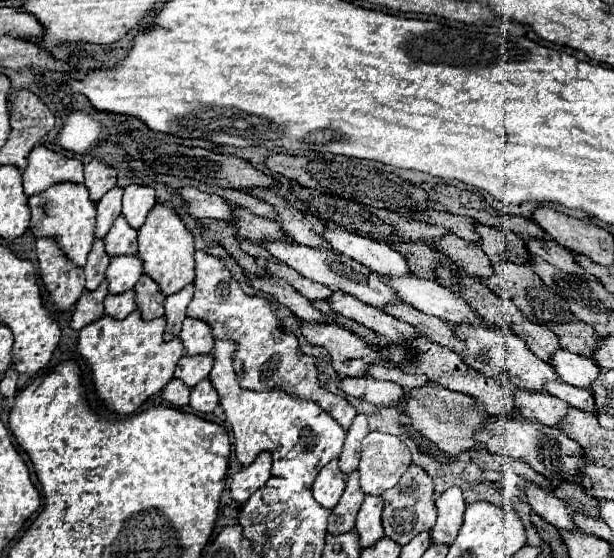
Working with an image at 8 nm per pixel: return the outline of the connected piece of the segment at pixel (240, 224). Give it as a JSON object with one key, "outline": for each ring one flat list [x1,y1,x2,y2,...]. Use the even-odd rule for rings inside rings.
{"outline":[[235,208,233,224,237,226,237,232,241,236,241,248,255,258,267,258,267,260,275,262,275,258,271,258,271,254,265,252,265,242,275,242,281,238,285,242,291,242,291,238,285,236,285,230,281,228,281,224,255,216,249,210]]}

